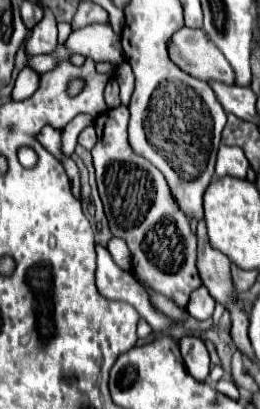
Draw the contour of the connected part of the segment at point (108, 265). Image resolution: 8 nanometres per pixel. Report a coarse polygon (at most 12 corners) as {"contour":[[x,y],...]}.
{"contour":[[97,243],[97,289],[107,299],[131,303],[159,333],[165,315],[151,307],[133,273],[117,267]]}

